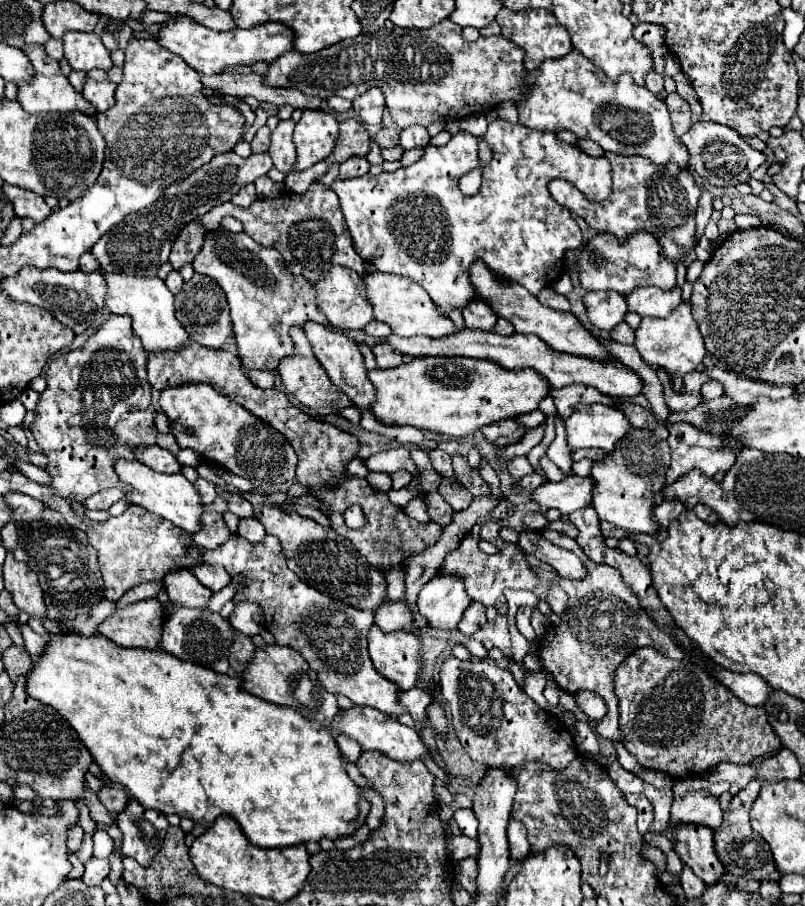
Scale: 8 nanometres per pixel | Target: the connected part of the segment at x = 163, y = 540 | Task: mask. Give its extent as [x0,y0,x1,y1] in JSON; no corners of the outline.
[46,498,196,600]

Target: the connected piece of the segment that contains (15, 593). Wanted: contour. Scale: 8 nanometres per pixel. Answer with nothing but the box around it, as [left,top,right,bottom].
[2,554,46,616]

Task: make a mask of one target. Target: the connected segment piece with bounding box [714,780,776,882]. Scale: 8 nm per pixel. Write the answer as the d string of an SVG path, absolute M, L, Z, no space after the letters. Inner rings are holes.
M752 780L746 788L742 788L730 802L730 808L724 812L724 824L716 830L716 852L720 862L726 866L726 872L738 876L738 878L754 878L754 880L762 880L762 878L770 878L770 874L776 872L774 866L774 856L770 854L770 848L766 846L766 842L762 838L758 838L758 834L754 834L752 826L750 826L750 806L756 800L760 792L760 782Z

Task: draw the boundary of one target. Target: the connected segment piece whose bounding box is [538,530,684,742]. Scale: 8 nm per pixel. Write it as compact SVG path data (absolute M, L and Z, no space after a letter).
M542 530L540 534L552 544L572 550L576 556L582 558L588 568L588 578L584 578L582 582L560 582L560 588L568 592L570 600L562 616L562 626L550 628L538 640L538 648L542 650L542 662L548 672L554 674L558 686L564 692L576 694L580 690L590 690L600 694L608 706L608 712L606 718L598 722L596 732L608 740L622 742L622 734L618 728L618 698L612 686L612 674L616 666L626 656L630 656L636 646L654 646L658 652L674 660L684 660L684 650L674 642L674 638L670 638L670 634L662 634L662 630L658 630L658 626L650 622L650 616L646 614L646 610L642 610L638 598L634 598L634 592L630 592L630 588L622 582L622 574L618 574L614 566L600 566L598 562L590 562L590 558L586 558L576 540L556 530Z

